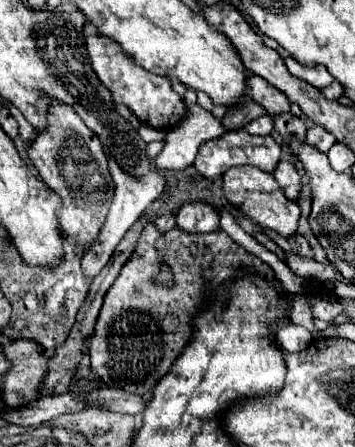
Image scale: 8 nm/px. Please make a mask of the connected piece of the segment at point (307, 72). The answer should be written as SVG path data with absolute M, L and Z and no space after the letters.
M285 56L285 66L287 66L287 70L289 70L293 76L309 82L311 86L323 88L323 86L329 86L329 84L333 82L333 80L331 80L331 74L327 74L327 70L323 70L321 66L303 66L301 62L297 62L297 60L291 58L291 56Z

